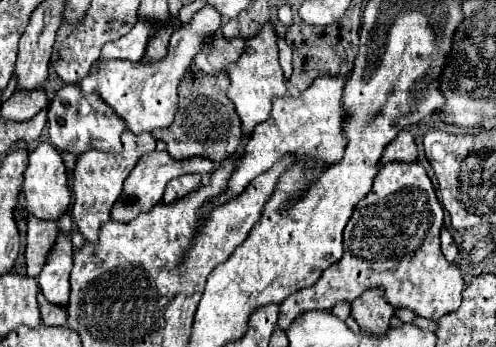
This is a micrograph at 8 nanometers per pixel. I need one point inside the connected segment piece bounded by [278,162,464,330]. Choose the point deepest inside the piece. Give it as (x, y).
(402, 205)

